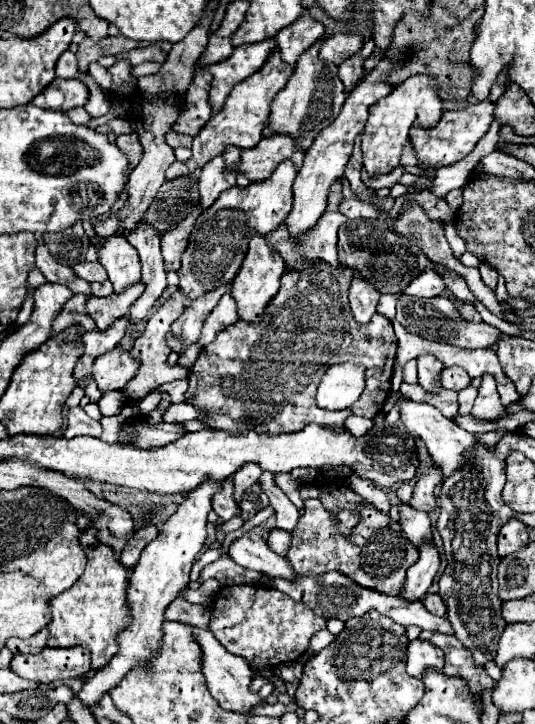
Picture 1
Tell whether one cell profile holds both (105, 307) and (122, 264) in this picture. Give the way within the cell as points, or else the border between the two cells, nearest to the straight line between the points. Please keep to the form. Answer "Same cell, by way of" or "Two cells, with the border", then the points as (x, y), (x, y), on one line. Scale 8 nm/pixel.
Two cells, with the border (114, 293), (122, 293), (126, 288), (129, 288), (134, 284), (138, 284), (138, 282), (141, 281)

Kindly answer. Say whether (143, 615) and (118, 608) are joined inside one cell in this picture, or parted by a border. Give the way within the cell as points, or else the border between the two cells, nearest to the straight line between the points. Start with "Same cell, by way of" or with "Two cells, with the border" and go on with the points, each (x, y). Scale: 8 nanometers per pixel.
Two cells, with the border (95, 671), (101, 670), (110, 663), (110, 660), (118, 652), (117, 637), (119, 633), (123, 632), (133, 622), (128, 600), (130, 572)

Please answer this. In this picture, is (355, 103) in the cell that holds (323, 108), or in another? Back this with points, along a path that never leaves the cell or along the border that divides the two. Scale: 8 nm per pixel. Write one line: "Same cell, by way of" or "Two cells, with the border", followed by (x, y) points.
Two cells, with the border (305, 153), (308, 153), (318, 134), (336, 120), (346, 101), (347, 93)

